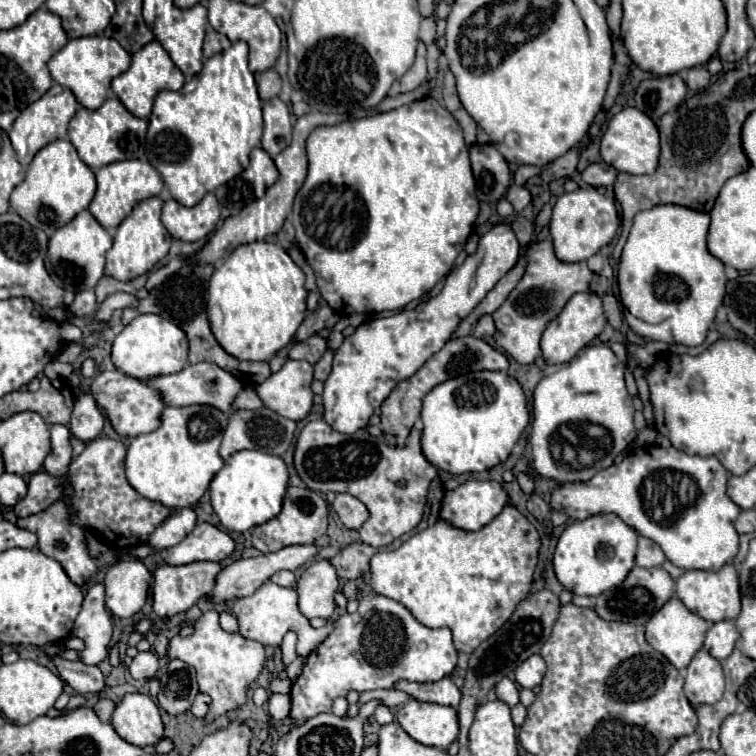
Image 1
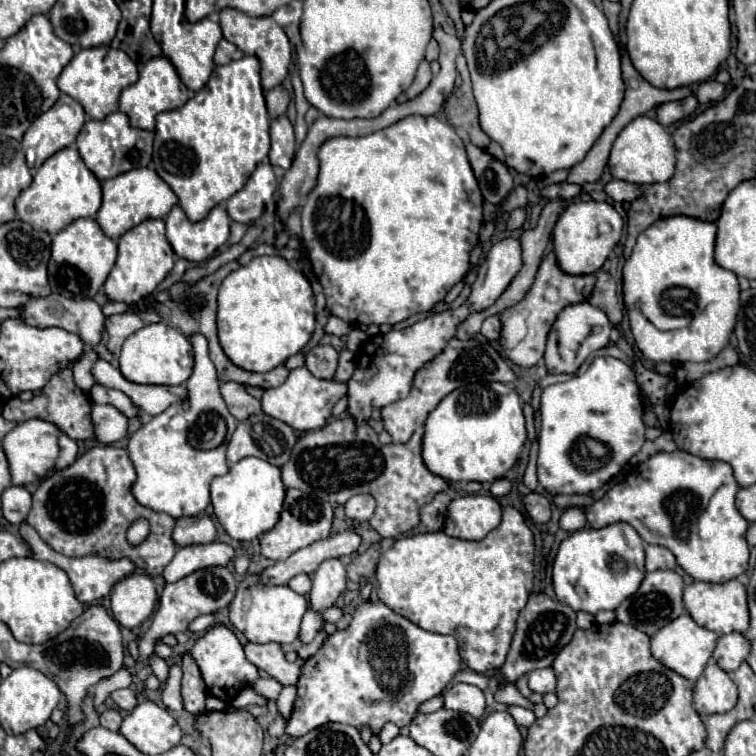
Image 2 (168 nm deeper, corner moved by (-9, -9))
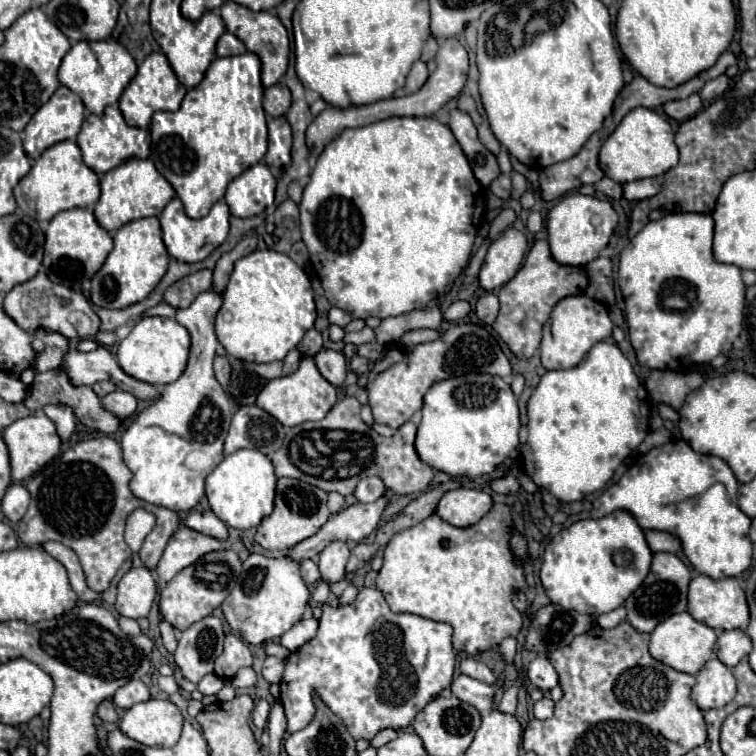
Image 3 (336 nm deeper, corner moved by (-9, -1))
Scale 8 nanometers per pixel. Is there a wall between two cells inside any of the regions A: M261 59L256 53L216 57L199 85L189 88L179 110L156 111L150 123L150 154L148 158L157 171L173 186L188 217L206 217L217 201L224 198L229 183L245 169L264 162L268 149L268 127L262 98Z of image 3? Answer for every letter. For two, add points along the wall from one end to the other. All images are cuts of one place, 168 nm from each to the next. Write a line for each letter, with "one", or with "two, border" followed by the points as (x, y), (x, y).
A: one

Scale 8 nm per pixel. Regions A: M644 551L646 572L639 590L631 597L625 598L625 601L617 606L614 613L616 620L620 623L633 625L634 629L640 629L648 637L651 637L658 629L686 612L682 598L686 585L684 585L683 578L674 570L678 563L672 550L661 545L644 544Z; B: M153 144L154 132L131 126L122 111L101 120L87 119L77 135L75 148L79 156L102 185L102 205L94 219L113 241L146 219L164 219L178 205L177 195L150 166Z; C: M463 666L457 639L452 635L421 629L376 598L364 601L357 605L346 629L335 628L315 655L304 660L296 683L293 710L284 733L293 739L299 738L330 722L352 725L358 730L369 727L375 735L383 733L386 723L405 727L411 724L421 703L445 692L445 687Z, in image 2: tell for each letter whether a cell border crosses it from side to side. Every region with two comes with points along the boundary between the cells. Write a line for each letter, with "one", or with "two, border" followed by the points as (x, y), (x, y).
A: two, border (673, 570), (658, 568), (655, 571), (646, 572)
B: two, border (149, 165), (129, 169), (101, 182)
C: one

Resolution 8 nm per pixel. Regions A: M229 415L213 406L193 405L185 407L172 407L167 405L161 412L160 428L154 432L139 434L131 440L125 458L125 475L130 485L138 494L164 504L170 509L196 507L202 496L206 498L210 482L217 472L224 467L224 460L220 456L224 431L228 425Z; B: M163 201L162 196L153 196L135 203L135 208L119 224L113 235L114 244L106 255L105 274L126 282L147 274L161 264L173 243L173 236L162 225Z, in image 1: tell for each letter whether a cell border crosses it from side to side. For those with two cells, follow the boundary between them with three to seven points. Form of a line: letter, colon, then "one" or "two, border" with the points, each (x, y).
A: one
B: one

